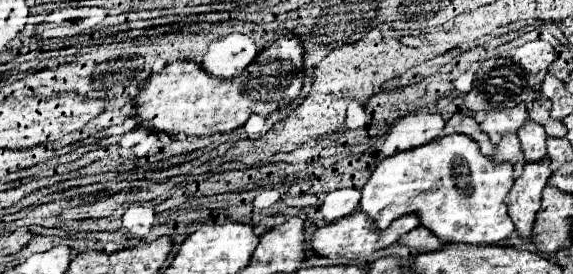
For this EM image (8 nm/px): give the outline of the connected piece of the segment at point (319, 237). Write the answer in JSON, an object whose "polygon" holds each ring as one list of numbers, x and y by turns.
{"polygon":[[355,212,351,216,345,216,341,220,335,220,331,224,325,224,325,226,317,228,315,234,311,236,311,250,317,256,325,256,325,258,367,258,375,250,381,250,381,248,387,248,387,246,395,244,399,240,399,236,411,232,417,226,419,226,419,216,407,214,399,220,393,220,389,228,381,230,381,228,375,228,373,220,367,214]]}

